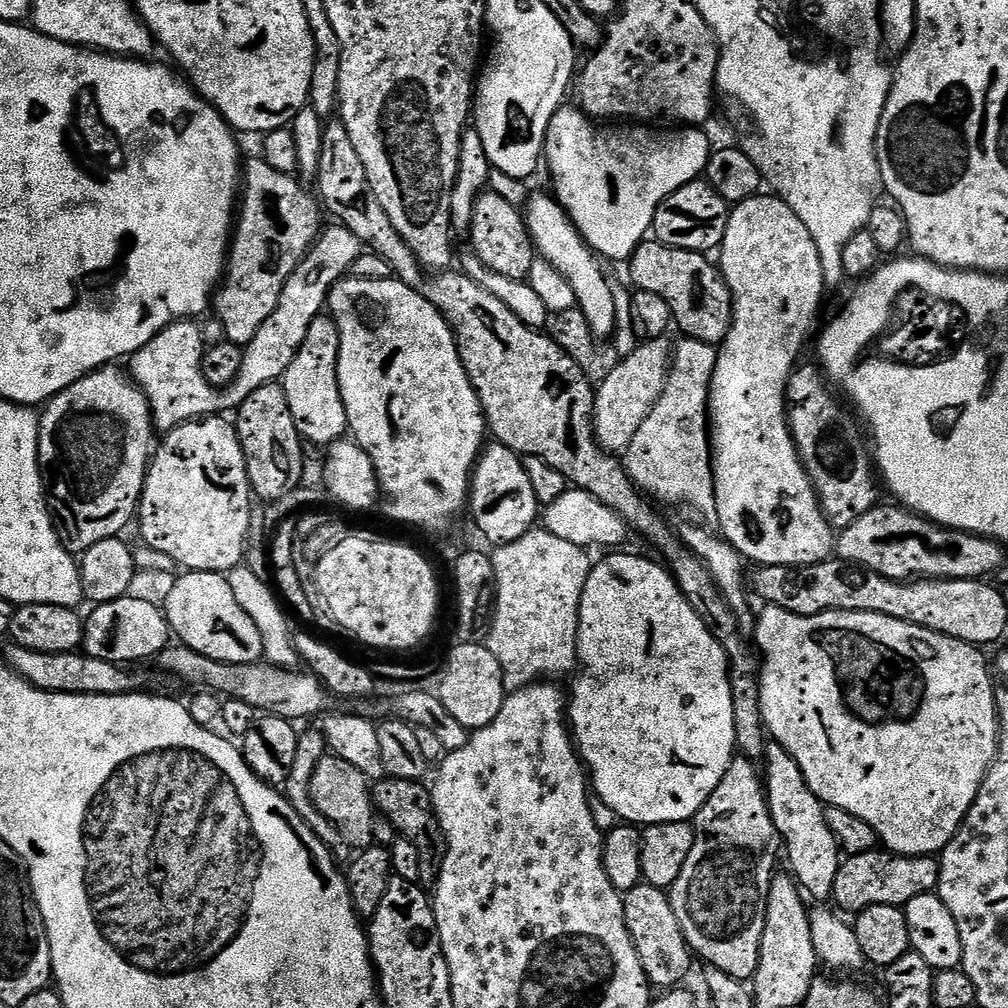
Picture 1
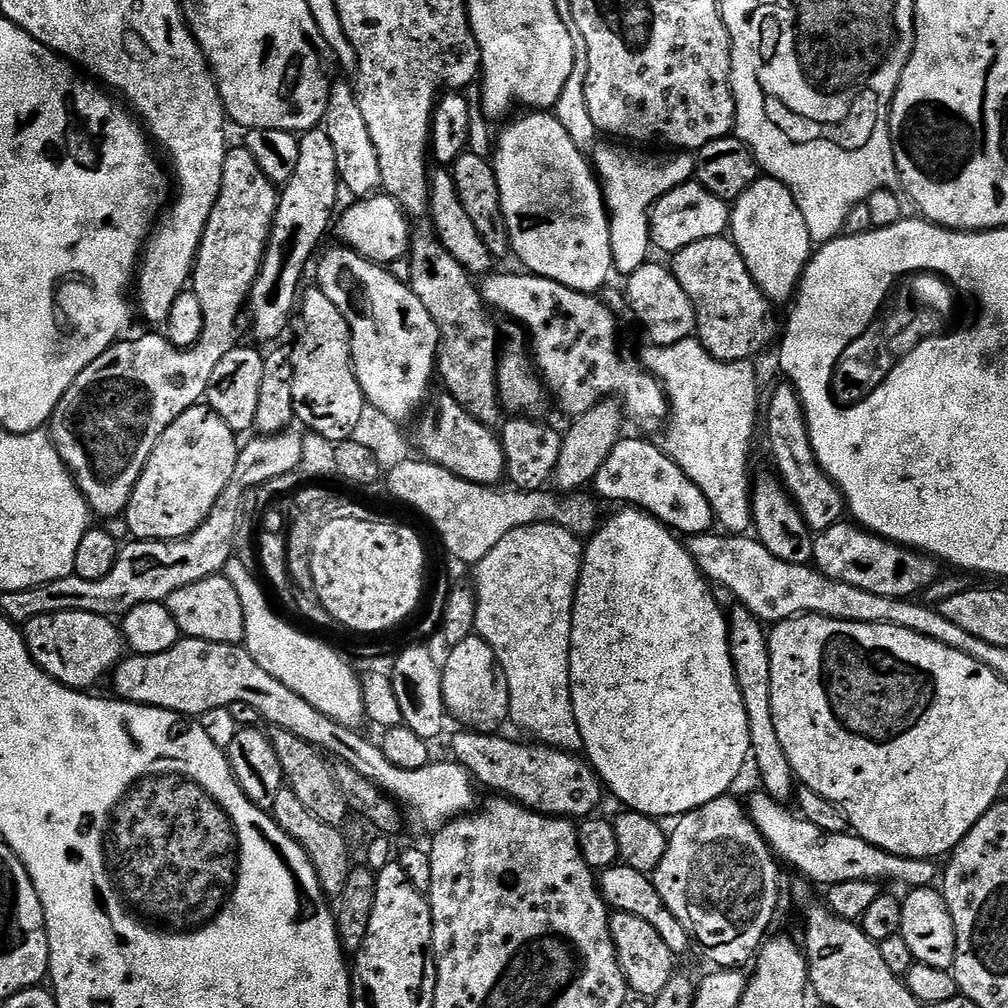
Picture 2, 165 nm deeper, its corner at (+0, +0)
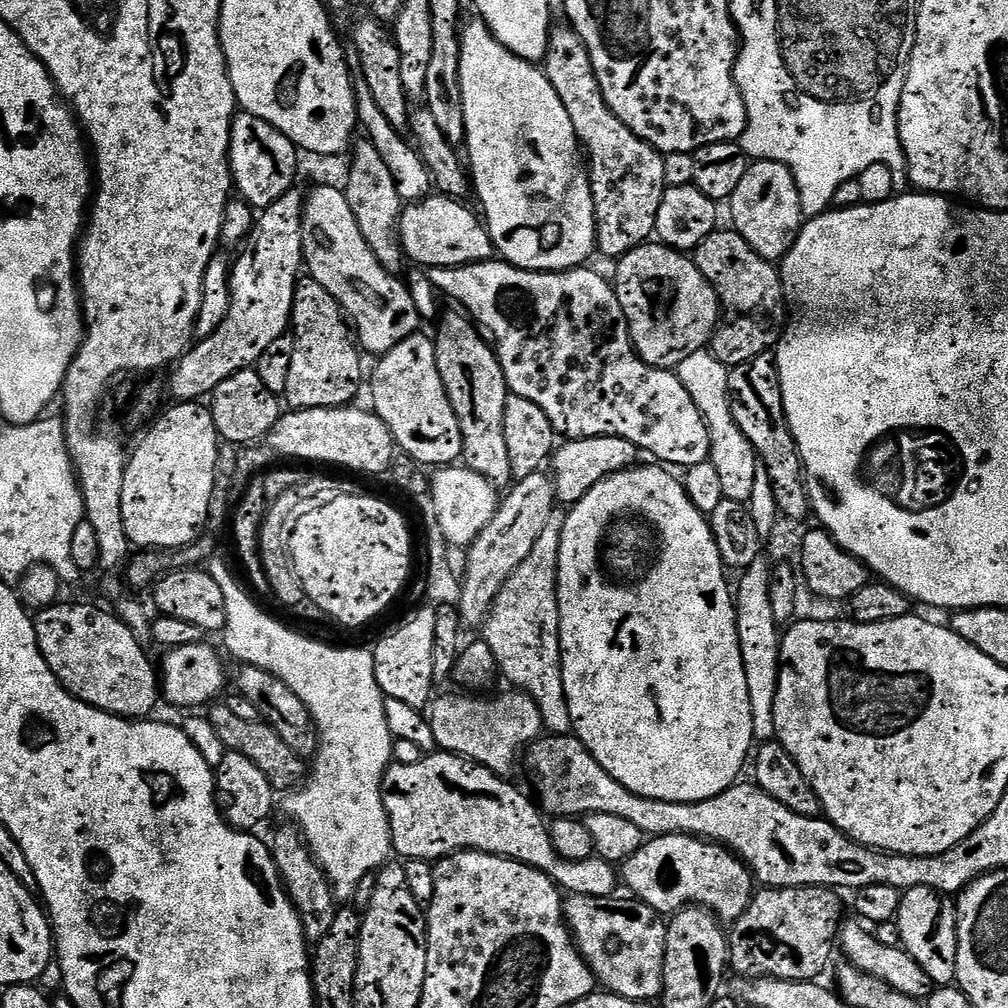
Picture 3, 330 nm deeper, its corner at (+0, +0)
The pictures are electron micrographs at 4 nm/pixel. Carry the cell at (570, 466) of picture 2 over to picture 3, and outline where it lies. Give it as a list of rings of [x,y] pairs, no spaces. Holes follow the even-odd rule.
[[[543,471],[530,474],[530,478],[516,480],[511,485],[512,493],[503,497],[490,526],[482,532],[467,549],[468,566],[464,570],[459,602],[460,619],[465,625],[479,629],[492,612],[492,604],[505,582],[530,558],[534,542],[542,538],[550,514],[558,506],[555,483]]]

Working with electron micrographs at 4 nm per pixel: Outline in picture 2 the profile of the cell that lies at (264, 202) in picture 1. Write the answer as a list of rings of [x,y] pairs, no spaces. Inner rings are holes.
[[[236,146],[229,147],[226,158],[222,162],[222,190],[218,190],[218,202],[214,202],[214,210],[210,210],[210,222],[206,222],[206,230],[202,234],[202,242],[196,255],[196,265],[192,267],[191,287],[196,290],[204,288],[204,292],[202,291],[204,329],[200,335],[200,341],[193,348],[178,349],[173,348],[167,339],[164,338],[160,338],[157,344],[135,344],[134,341],[128,340],[129,338],[121,339],[108,348],[106,354],[94,358],[94,362],[90,362],[90,366],[86,366],[86,370],[82,370],[82,374],[78,374],[78,378],[74,378],[70,390],[66,390],[66,394],[58,402],[56,409],[52,411],[52,419],[50,421],[52,444],[58,450],[62,462],[68,468],[68,473],[72,476],[72,480],[78,490],[84,495],[84,501],[88,503],[89,513],[93,517],[123,517],[127,513],[130,494],[134,494],[134,486],[138,482],[138,478],[142,474],[142,470],[146,466],[146,462],[150,458],[150,454],[154,450],[158,438],[162,438],[166,426],[170,426],[170,422],[174,422],[174,418],[178,418],[186,410],[190,410],[195,404],[201,403],[207,397],[208,387],[210,386],[210,374],[214,374],[214,366],[218,366],[218,362],[222,362],[222,358],[226,358],[226,354],[230,354],[230,350],[237,347],[236,323],[240,320],[240,312],[242,316],[242,313],[245,311],[248,298],[252,295],[252,287],[258,278],[258,270],[262,266],[262,258],[268,245],[272,223],[276,217],[277,199],[277,185],[273,184],[270,178],[266,178],[266,174],[262,174],[262,166],[258,166],[258,162],[254,162],[254,156],[250,154],[250,150],[243,146],[237,146],[237,148]]]

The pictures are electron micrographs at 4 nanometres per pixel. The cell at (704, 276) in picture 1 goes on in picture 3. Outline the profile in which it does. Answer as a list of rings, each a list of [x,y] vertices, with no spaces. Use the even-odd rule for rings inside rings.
[[[717,230],[705,238],[694,250],[694,259],[697,266],[702,270],[704,277],[714,286],[714,290],[720,295],[720,303],[723,311],[732,316],[737,316],[736,324],[719,325],[718,331],[713,335],[710,341],[710,351],[718,358],[718,362],[727,364],[741,364],[750,362],[750,358],[758,358],[769,350],[775,349],[780,343],[781,335],[786,327],[786,316],[784,320],[784,308],[786,312],[786,297],[784,295],[784,281],[782,272],[773,261],[764,260],[742,238],[740,233],[735,230],[723,232]]]

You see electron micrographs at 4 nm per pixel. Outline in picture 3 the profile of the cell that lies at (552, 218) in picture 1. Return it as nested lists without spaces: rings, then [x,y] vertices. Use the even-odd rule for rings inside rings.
[[[474,18],[469,24],[467,21],[462,28],[462,37],[460,41],[460,85],[462,86],[462,106],[464,107],[464,117],[466,118],[466,138],[464,139],[464,144],[466,145],[466,149],[468,148],[469,157],[467,156],[467,159],[470,161],[470,180],[474,185],[474,194],[476,192],[477,196],[480,198],[481,205],[479,204],[479,207],[482,209],[483,219],[487,223],[489,234],[492,235],[492,244],[495,245],[497,253],[499,253],[507,263],[514,265],[516,268],[526,270],[527,272],[566,272],[587,265],[589,263],[588,259],[592,256],[592,252],[594,256],[594,253],[597,251],[596,211],[594,210],[594,198],[592,197],[592,183],[588,181],[588,168],[586,167],[585,157],[582,155],[582,145],[574,130],[574,122],[570,122],[570,114],[566,114],[566,106],[562,106],[562,98],[558,98],[558,90],[554,90],[554,86],[549,82],[547,71],[545,71],[543,67],[537,66],[531,60],[523,60],[515,56],[511,50],[502,44],[502,42],[496,40],[495,33],[488,28],[487,24],[485,24],[482,19]]]

